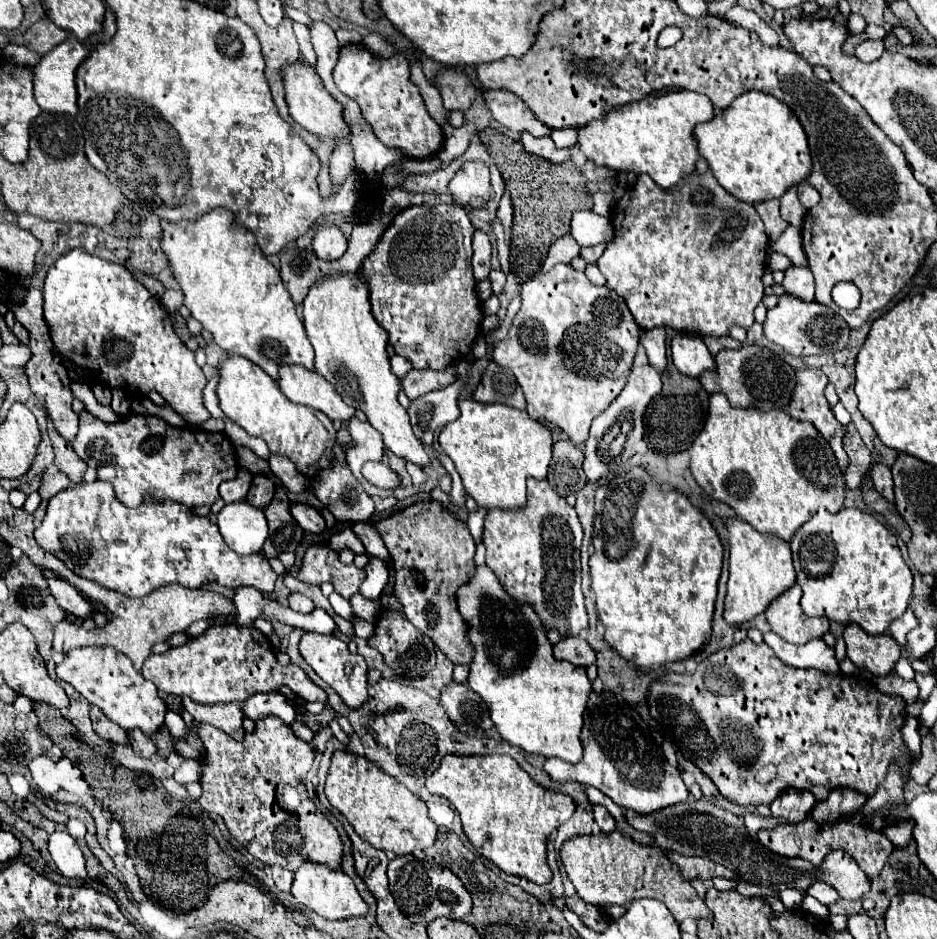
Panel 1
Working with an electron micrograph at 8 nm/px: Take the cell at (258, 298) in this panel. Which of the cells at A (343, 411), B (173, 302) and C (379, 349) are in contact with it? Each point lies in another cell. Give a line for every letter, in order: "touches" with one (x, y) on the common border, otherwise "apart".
A: touches (293, 364)
B: touches (183, 295)
C: touches (310, 343)

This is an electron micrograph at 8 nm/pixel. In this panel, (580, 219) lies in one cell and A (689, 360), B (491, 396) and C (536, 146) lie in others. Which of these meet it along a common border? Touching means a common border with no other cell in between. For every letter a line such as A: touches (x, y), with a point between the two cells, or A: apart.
A: apart
B: apart
C: apart

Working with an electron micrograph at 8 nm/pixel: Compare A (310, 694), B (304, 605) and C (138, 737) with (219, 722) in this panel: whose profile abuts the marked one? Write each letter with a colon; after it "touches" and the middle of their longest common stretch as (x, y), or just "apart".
A: touches (210, 704)
B: apart
C: apart

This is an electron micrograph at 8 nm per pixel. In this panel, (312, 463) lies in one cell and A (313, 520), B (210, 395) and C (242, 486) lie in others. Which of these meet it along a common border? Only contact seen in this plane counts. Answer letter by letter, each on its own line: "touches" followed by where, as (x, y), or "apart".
A: apart
B: touches (218, 397)
C: apart

